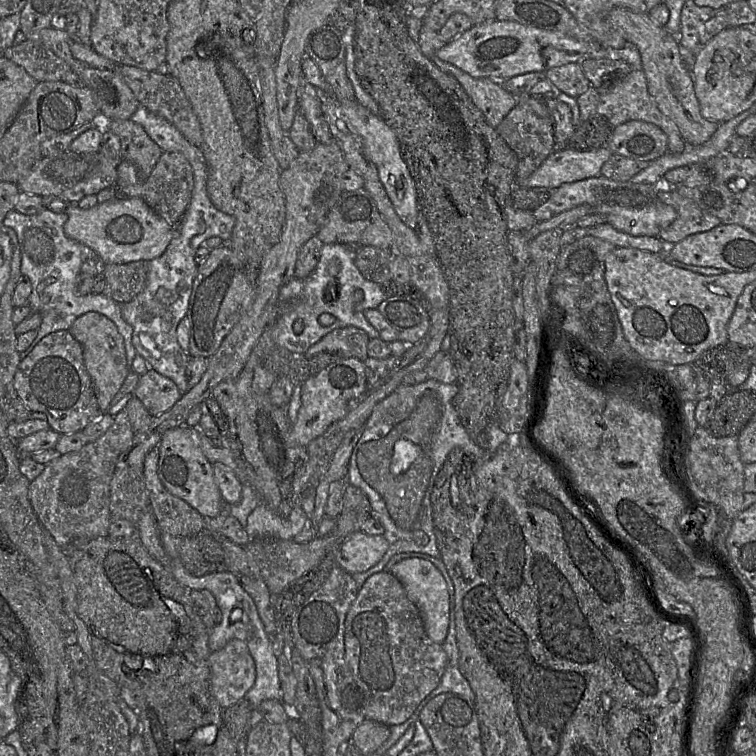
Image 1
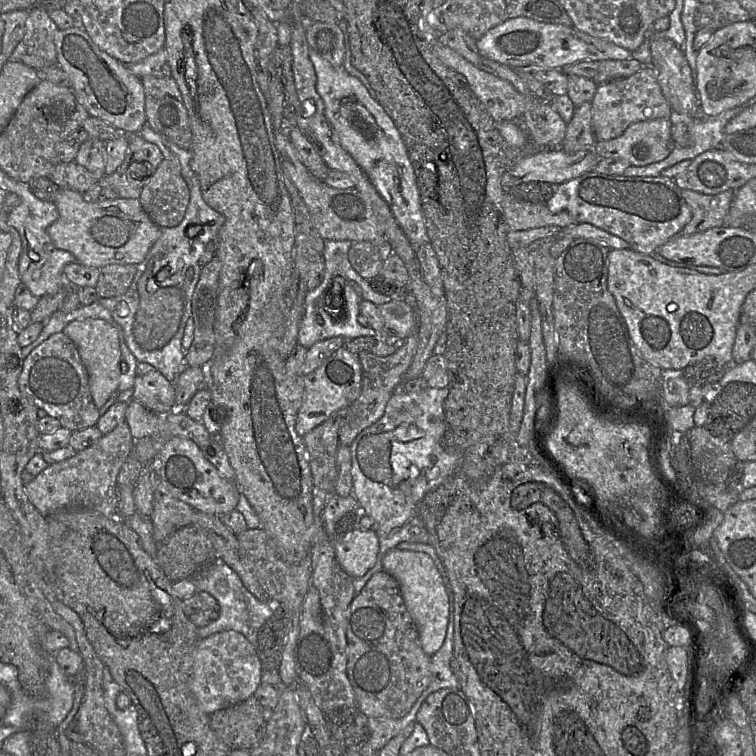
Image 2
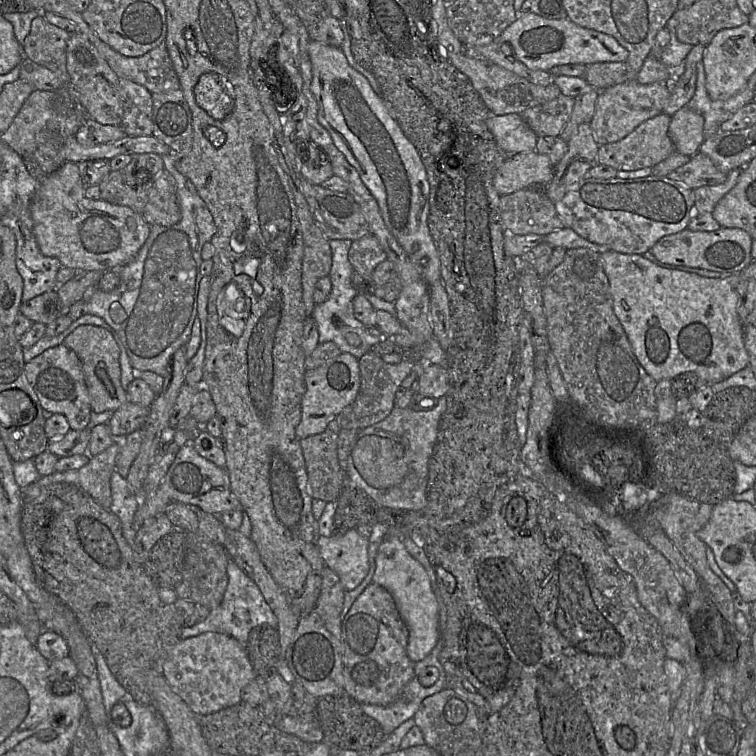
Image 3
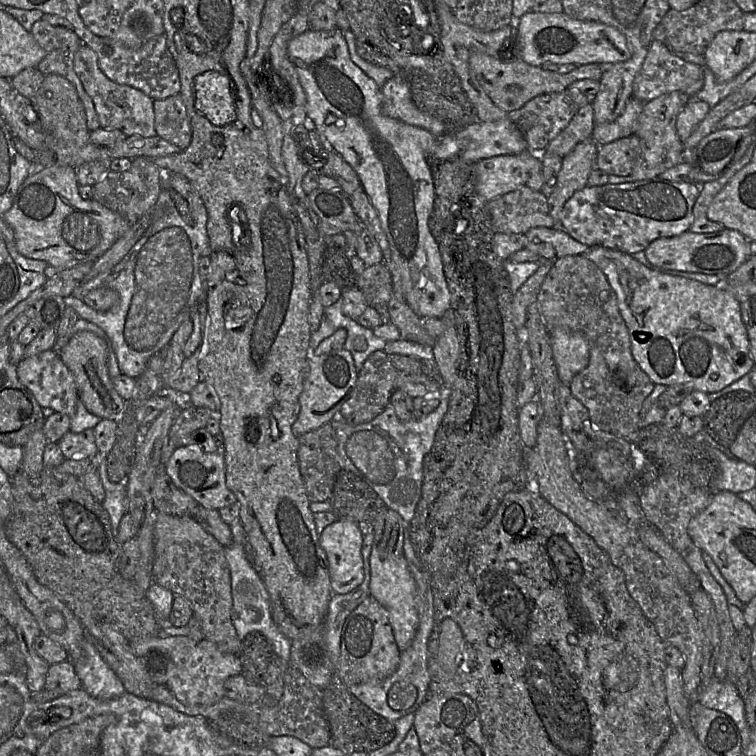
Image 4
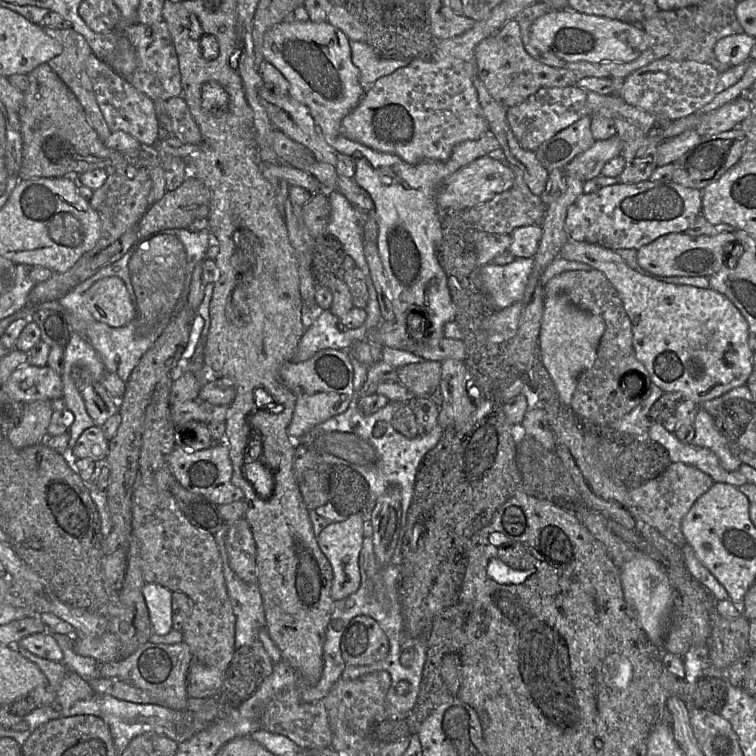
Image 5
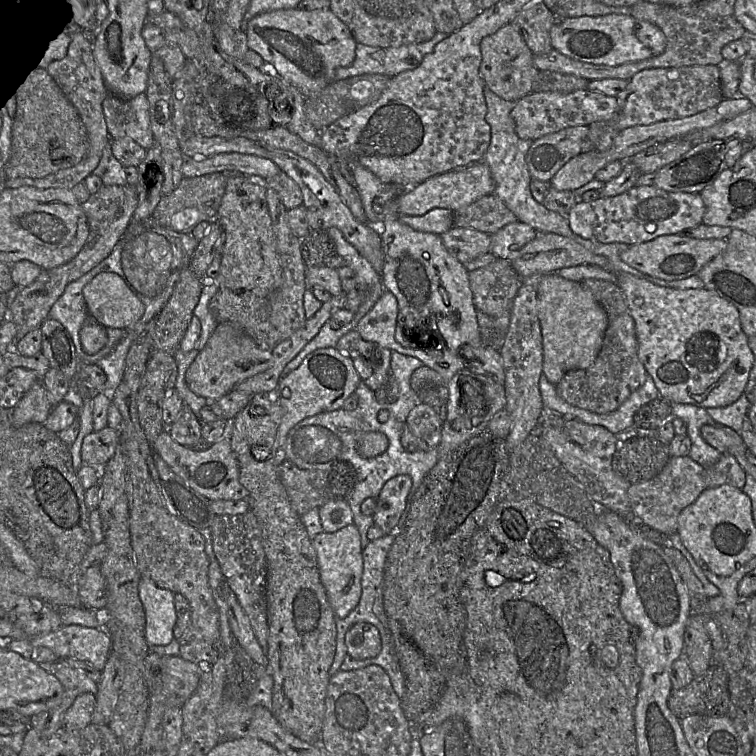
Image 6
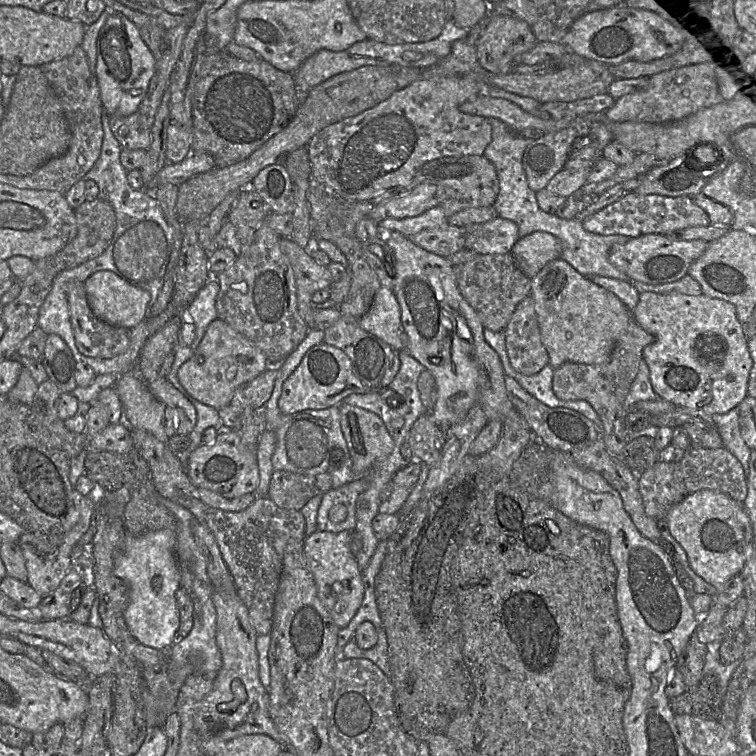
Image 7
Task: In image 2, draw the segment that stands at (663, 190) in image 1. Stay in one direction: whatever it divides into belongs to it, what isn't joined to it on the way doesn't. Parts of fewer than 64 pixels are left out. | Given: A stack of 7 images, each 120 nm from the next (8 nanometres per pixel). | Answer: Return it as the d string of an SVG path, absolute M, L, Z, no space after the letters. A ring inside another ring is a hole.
M681 189L682 197L691 209L691 220L682 228L680 235L691 235L725 225L735 190L716 195L706 195L689 189Z

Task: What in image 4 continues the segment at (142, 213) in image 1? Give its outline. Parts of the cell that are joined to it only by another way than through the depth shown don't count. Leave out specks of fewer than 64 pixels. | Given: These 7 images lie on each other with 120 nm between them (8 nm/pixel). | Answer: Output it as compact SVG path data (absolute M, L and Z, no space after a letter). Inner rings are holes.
M53 166L34 171L18 188L11 208L4 214L13 229L17 251L23 256L43 260L59 271L94 262L101 257L131 226L120 214L95 200L84 200L79 194L77 168Z

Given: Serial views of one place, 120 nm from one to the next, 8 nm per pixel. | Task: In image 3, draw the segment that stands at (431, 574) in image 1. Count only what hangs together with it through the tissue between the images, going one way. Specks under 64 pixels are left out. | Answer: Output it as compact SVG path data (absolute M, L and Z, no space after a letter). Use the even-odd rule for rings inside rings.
M386 536L376 556L373 582L386 588L394 598L408 631L407 654L415 663L423 660L436 646L439 638L439 605L429 576L423 566L406 550L402 536Z

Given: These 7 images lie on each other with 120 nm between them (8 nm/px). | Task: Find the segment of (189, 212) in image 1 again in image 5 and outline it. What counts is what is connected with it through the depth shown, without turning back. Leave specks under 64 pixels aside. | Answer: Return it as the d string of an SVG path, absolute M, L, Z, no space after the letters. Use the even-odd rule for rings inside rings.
M164 229L142 240L138 240L120 259L100 268L91 277L87 290L98 280L116 276L123 280L129 296L135 307L135 317L122 327L111 327L97 320L91 322L85 329L85 335L108 372L116 374L123 381L127 381L132 370L141 357L154 344L170 320L187 304L190 292L191 276L195 266L207 257L207 250L212 243L208 229L191 232L188 229Z

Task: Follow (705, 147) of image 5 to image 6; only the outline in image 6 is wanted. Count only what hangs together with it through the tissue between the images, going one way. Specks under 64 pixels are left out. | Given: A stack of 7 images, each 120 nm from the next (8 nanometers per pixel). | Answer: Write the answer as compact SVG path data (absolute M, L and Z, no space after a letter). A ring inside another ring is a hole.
M694 149L689 150L675 161L663 166L655 172L654 186L668 192L686 192L686 193L700 193L704 188L711 185L714 180L725 170L724 168L718 171L719 158L716 156L716 151L701 150L694 154Z

